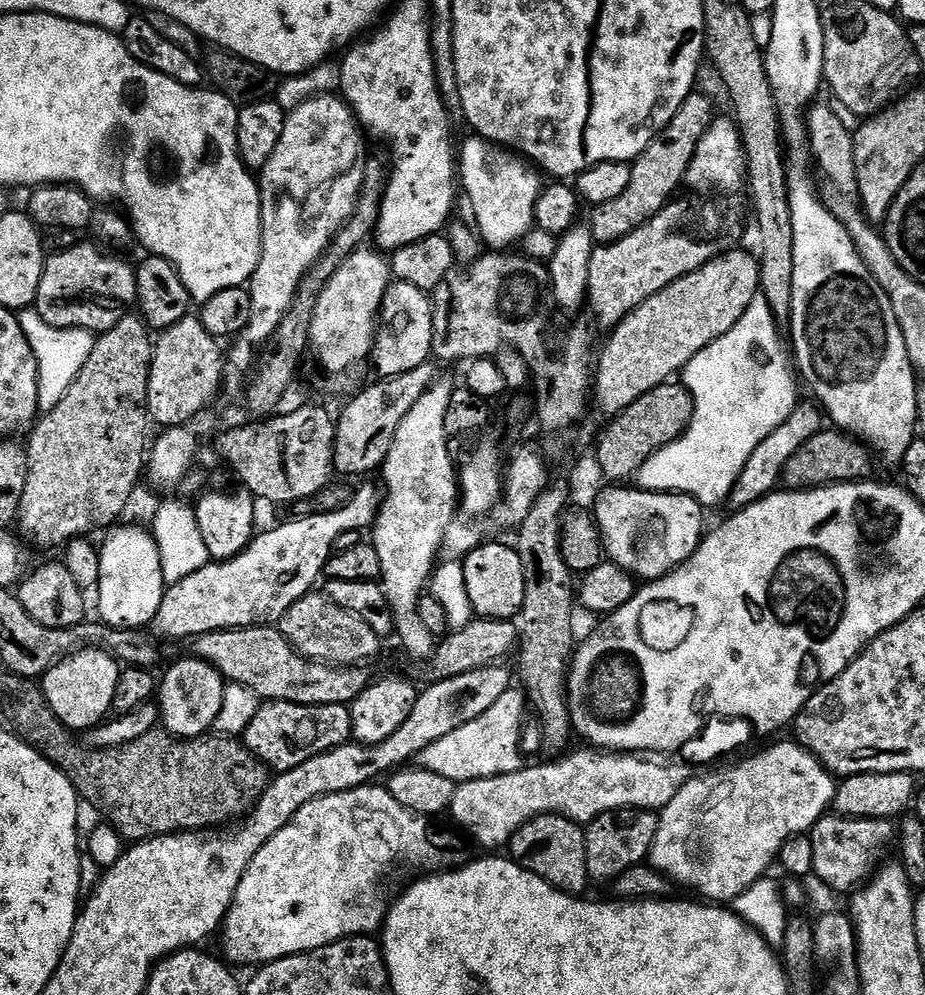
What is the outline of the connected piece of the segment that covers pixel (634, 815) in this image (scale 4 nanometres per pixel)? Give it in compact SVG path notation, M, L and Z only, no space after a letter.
M619 808L594 818L584 828L589 881L611 882L617 880L623 872L630 870L636 864L645 863L649 859L654 834L659 825L657 813L647 812L645 808Z

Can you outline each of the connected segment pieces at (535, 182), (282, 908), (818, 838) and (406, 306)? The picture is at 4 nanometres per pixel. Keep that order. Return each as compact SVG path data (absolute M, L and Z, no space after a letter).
M472 134L469 137L458 148L458 180L463 195L464 192L468 195L468 204L476 219L475 231L487 247L488 244L492 247L489 249L511 249L508 247L511 244L519 245L536 223L536 203L542 191L541 173L519 155L490 144L478 135Z
M375 783L306 802L291 822L282 826L282 830L254 854L246 874L242 874L242 882L238 882L238 890L222 925L223 955L233 965L263 966L287 956L297 956L299 952L325 948L349 936L379 933L390 907L389 901L384 901L384 888L380 885L387 868L395 864L413 864L416 868L425 868L425 873L436 874L457 867L458 856L432 845L428 824L427 819L418 818L417 813L403 808L387 787Z
M825 814L813 828L810 829L812 845L814 846L814 866L812 871L815 879L820 879L828 888L836 892L851 893L861 887L873 875L876 855L888 848L888 843L894 840L894 824L892 820L863 820L849 816Z
M399 282L389 283L388 292L380 303L380 333L370 357L371 363L376 363L381 377L400 376L403 372L414 370L419 364L429 363L434 352L431 340L431 310L432 297L427 291Z

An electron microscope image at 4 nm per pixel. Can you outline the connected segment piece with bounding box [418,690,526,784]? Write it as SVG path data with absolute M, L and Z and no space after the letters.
M510 690L502 694L502 698L486 710L486 714L478 714L474 722L458 726L458 730L446 734L446 738L430 742L430 746L419 754L419 767L442 774L442 778L450 778L456 784L517 772L526 764L526 760L520 757L520 727L524 724L524 708L526 697L523 691Z

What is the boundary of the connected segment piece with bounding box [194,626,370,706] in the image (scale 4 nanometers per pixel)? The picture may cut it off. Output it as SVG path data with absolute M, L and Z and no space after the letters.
M279 627L229 628L227 632L208 632L194 640L195 655L208 664L213 664L225 681L241 684L260 697L261 701L281 700L295 704L343 704L351 705L368 689L370 675L364 666L333 666L310 660L292 647L292 643L282 635Z

